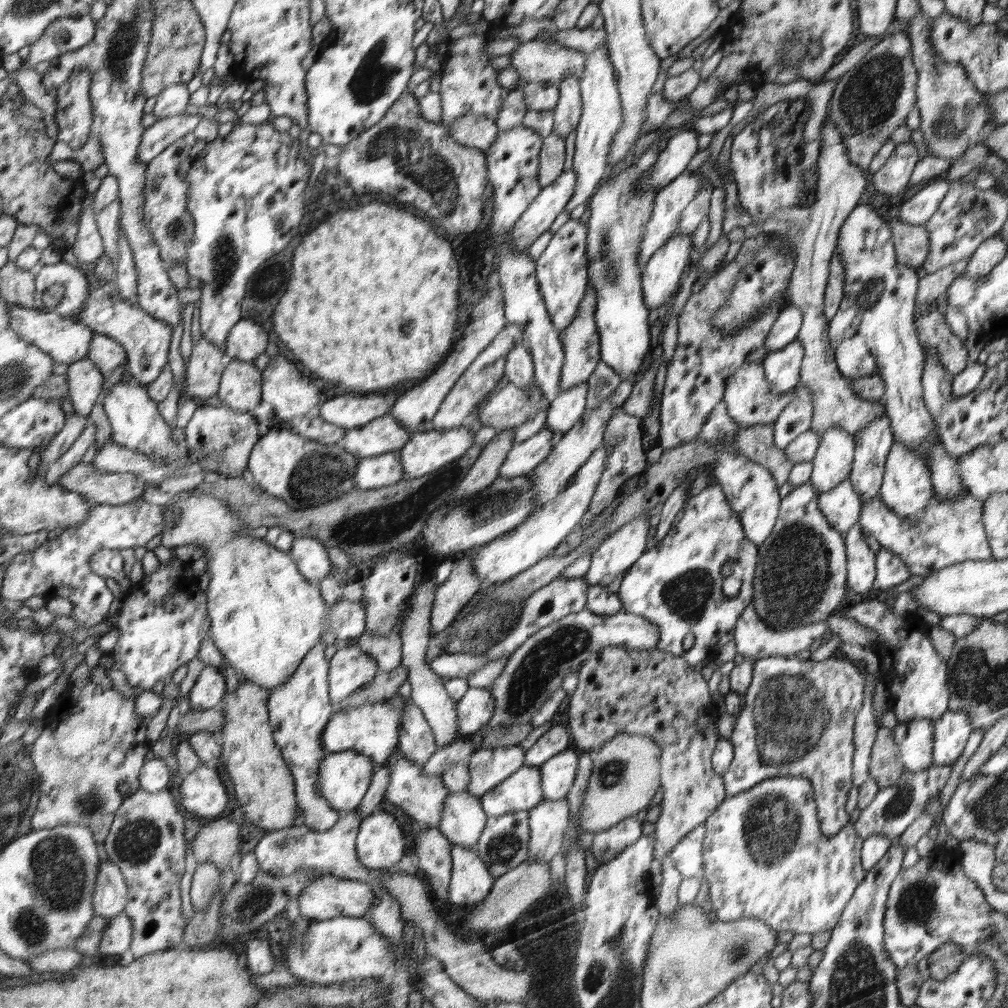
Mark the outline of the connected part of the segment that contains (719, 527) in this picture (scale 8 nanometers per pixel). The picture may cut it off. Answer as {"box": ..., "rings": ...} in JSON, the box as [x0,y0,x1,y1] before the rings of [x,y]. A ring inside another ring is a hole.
{"box":[618,486,760,666],"rings":[[[708,486],[700,494],[694,495],[694,498],[690,496],[690,504],[684,506],[684,514],[676,528],[672,526],[672,530],[668,531],[655,547],[644,551],[625,571],[624,580],[618,590],[618,597],[624,604],[622,610],[642,616],[660,630],[657,649],[681,657],[692,666],[706,663],[708,656],[716,658],[714,654],[718,654],[722,646],[732,640],[732,636],[735,636],[734,626],[737,626],[745,609],[753,603],[753,584],[756,581],[760,548],[745,536],[740,517],[732,510],[724,494],[721,486]],[[727,560],[736,562],[733,574],[742,582],[742,588],[736,598],[728,598],[722,591],[726,578],[722,577],[721,568]],[[686,634],[693,634],[695,639],[694,645],[688,651],[683,650],[682,644]]]}

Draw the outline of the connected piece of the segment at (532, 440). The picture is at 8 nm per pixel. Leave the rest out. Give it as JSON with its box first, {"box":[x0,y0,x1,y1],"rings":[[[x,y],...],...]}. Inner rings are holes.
{"box":[500,426,554,479],"rings":[[[546,426],[541,428],[522,443],[513,446],[500,468],[500,477],[516,479],[517,476],[530,474],[548,458],[554,446],[553,432]]]}

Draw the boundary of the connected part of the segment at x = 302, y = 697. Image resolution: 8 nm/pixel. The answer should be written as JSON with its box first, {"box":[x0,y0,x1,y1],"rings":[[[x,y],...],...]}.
{"box":[268,645,342,832],"rings":[[[316,645],[289,681],[270,691],[268,700],[273,737],[297,781],[298,804],[304,814],[303,825],[318,832],[332,828],[342,813],[329,805],[319,784],[321,764],[326,755],[321,737],[334,710],[329,697],[328,676],[329,663],[325,652],[320,645]]]}

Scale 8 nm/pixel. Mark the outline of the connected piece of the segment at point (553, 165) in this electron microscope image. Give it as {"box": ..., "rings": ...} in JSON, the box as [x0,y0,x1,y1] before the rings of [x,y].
{"box":[538,133,566,190],"rings":[[[552,133],[543,138],[542,150],[538,164],[538,185],[542,190],[552,184],[564,172],[564,159],[566,156],[566,139],[558,133]]]}

